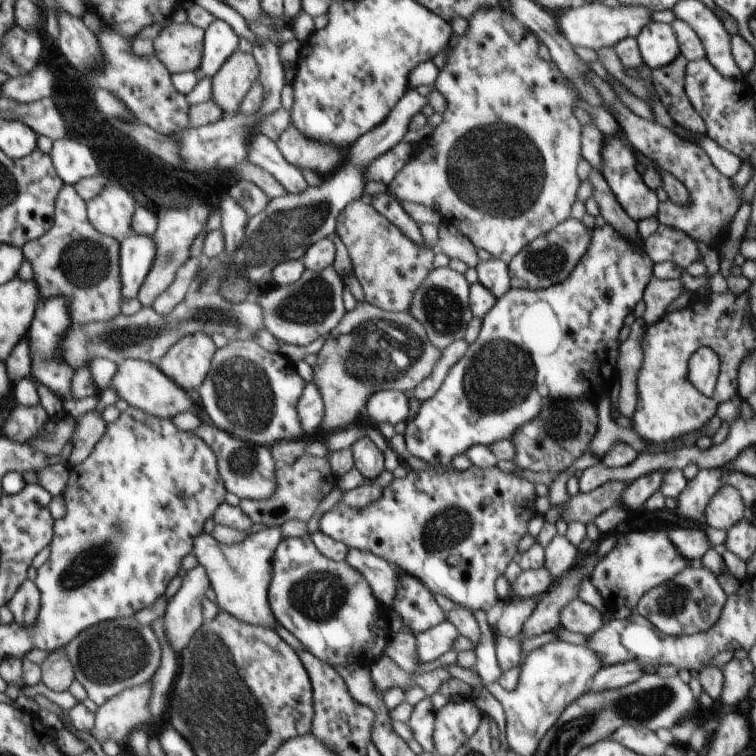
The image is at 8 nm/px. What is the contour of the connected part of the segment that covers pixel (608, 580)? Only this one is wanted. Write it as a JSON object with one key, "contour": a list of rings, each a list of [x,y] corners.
{"contour":[[[631,531],[620,533],[615,546],[595,564],[589,578],[597,586],[609,611],[620,606],[627,606],[634,611],[649,590],[672,580],[692,563],[677,549],[668,532]]]}

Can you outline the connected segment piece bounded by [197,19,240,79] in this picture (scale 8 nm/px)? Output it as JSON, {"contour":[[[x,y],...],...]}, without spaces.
{"contour":[[[220,19],[211,22],[205,30],[203,55],[197,74],[212,79],[224,62],[238,50],[239,38],[227,22]]]}

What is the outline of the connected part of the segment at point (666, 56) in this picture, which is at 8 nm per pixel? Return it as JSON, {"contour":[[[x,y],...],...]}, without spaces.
{"contour":[[[652,21],[636,37],[643,62],[652,69],[668,66],[681,54],[676,33],[670,21]]]}

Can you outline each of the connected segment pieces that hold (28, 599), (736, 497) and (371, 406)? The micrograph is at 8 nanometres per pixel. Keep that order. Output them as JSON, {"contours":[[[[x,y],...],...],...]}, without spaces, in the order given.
{"contours":[[[[30,579],[23,582],[22,588],[15,593],[11,604],[7,606],[14,614],[14,623],[30,626],[37,622],[41,607],[41,594],[36,583]]],[[[724,485],[706,507],[707,526],[728,530],[744,518],[745,504],[740,491],[732,485]]],[[[386,389],[370,394],[367,404],[365,405],[366,414],[365,422],[377,427],[380,423],[389,422],[391,425],[398,424],[398,422],[406,422],[408,414],[410,414],[410,402],[404,392],[398,389]]]]}

